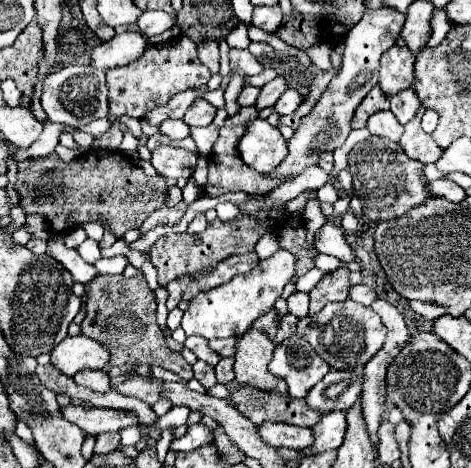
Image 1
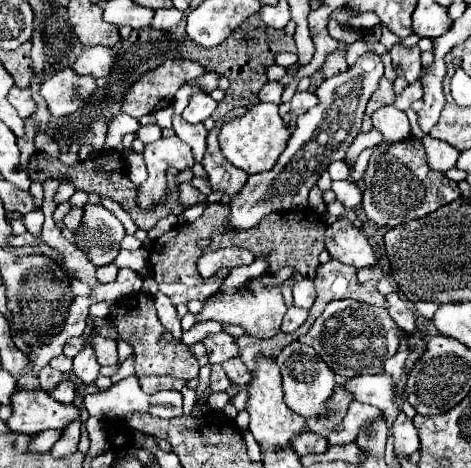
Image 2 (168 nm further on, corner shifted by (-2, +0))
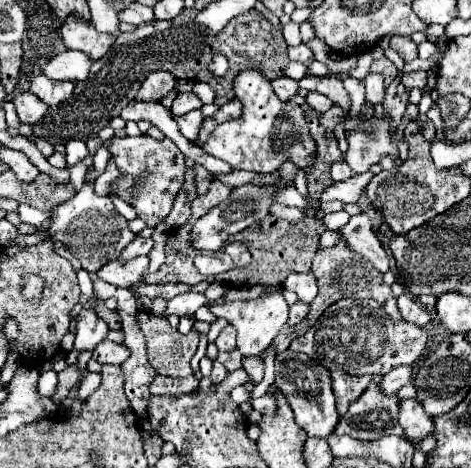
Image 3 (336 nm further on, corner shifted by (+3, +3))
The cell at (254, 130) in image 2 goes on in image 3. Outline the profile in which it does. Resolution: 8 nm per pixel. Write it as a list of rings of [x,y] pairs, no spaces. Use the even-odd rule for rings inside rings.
[[[257,69],[239,71],[233,79],[233,91],[235,97],[243,103],[243,115],[239,119],[217,125],[203,149],[209,155],[227,161],[233,169],[271,173],[279,169],[285,161],[293,161],[299,169],[307,173],[315,163],[317,143],[311,137],[303,107],[281,101],[273,93],[269,79],[265,79],[265,75]]]

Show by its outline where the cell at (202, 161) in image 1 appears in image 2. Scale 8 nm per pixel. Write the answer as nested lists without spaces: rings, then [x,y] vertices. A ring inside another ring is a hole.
[[[174,116],[172,128],[176,136],[192,148],[196,162],[202,162],[202,156],[206,154],[206,136],[208,136],[208,130],[204,128],[204,124],[190,124],[182,116]]]

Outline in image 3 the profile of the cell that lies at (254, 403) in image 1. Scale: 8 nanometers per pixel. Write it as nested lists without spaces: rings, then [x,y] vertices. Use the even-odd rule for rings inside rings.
[[[333,371],[331,373],[331,379],[333,379],[333,393],[335,393],[335,399],[337,399],[337,409],[341,415],[347,413],[349,405],[361,397],[361,393],[367,389],[371,377],[363,375],[363,377],[357,377],[357,375],[349,375],[349,373],[337,373]]]

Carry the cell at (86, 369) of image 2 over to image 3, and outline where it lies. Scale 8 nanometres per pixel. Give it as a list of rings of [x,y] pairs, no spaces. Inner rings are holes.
[[[83,305],[81,313],[77,315],[77,337],[75,337],[75,349],[79,353],[87,349],[95,349],[97,343],[101,343],[109,333],[107,323],[95,313],[93,305]]]

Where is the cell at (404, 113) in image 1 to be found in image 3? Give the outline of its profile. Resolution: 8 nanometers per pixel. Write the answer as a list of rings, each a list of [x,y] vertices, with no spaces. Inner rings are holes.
[[[411,71],[411,73],[405,73],[405,75],[401,77],[401,83],[403,83],[403,87],[405,87],[407,91],[413,89],[413,87],[423,89],[423,87],[427,85],[427,75],[425,75],[425,71]]]

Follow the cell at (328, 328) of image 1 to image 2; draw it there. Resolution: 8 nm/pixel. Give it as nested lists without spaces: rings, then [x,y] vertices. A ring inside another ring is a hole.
[[[334,300],[326,306],[322,316],[316,318],[300,342],[312,346],[338,376],[378,374],[384,368],[384,360],[398,350],[398,326],[384,308],[362,304],[358,300]]]

